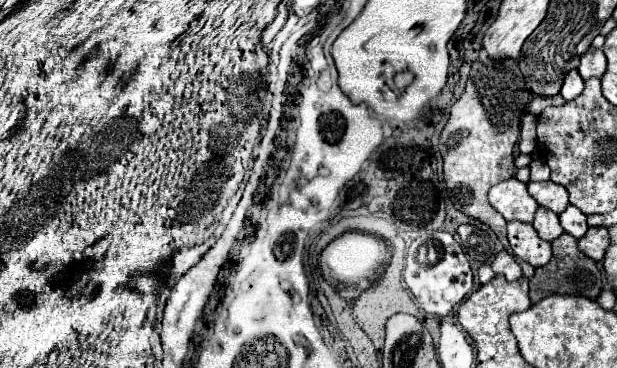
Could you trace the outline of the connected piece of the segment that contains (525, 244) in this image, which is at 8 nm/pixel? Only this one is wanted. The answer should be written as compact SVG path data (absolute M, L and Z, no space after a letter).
M508 222L508 242L514 254L530 262L534 268L548 264L548 260L552 258L550 242L544 242L542 238L538 238L532 224Z

